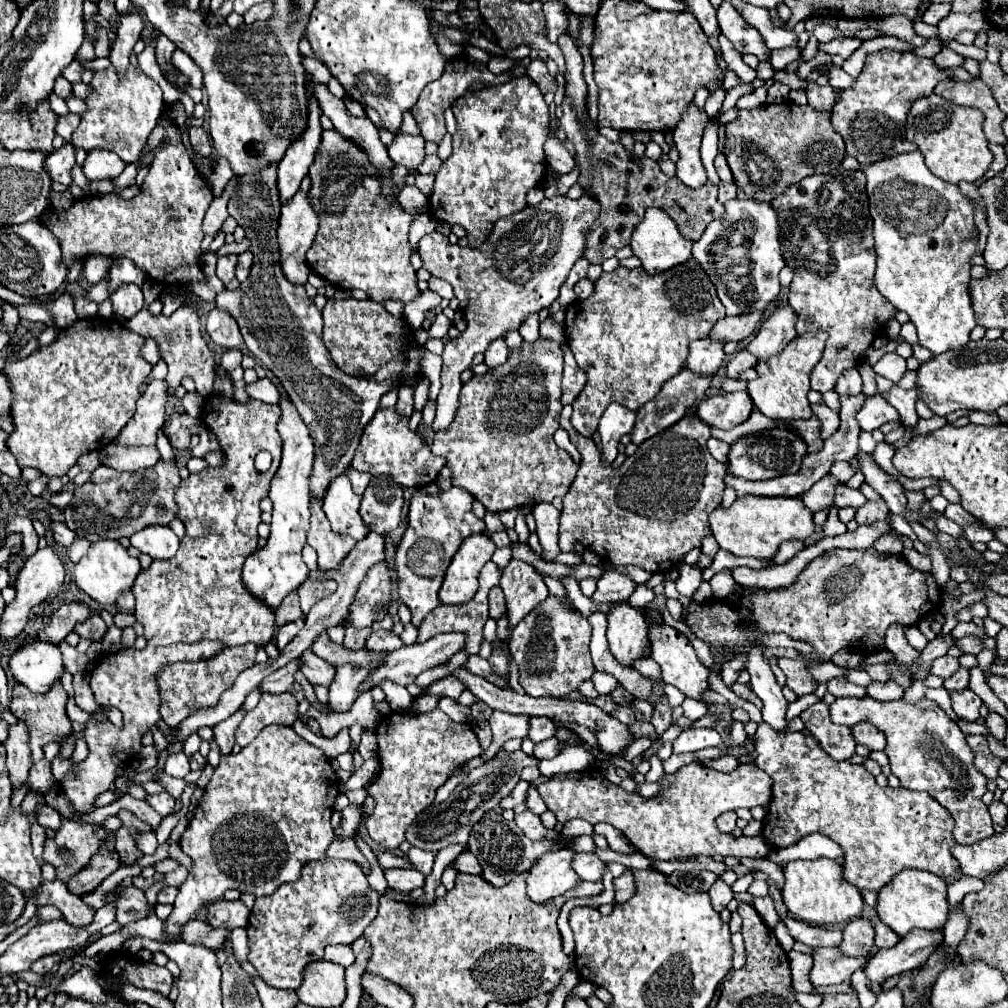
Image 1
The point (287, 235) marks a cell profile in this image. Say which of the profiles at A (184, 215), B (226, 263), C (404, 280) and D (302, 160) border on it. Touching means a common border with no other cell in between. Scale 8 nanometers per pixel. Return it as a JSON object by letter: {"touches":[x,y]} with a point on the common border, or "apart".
{"A":"apart","B":"apart","C":{"touches":[316,232]},"D":{"touches":[292,197]}}

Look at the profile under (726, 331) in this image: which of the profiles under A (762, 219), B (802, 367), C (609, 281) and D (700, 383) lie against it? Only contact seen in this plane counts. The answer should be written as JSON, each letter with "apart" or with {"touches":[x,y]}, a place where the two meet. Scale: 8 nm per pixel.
{"A":{"touches":[744,313]},"B":"apart","C":{"touches":[714,325]},"D":"apart"}

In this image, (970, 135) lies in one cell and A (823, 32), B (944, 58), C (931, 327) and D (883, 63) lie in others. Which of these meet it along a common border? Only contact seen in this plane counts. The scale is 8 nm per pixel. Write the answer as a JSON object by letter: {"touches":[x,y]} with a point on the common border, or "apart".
{"A":"apart","B":"apart","C":{"touches":[932,171]},"D":{"touches":[912,104]}}

